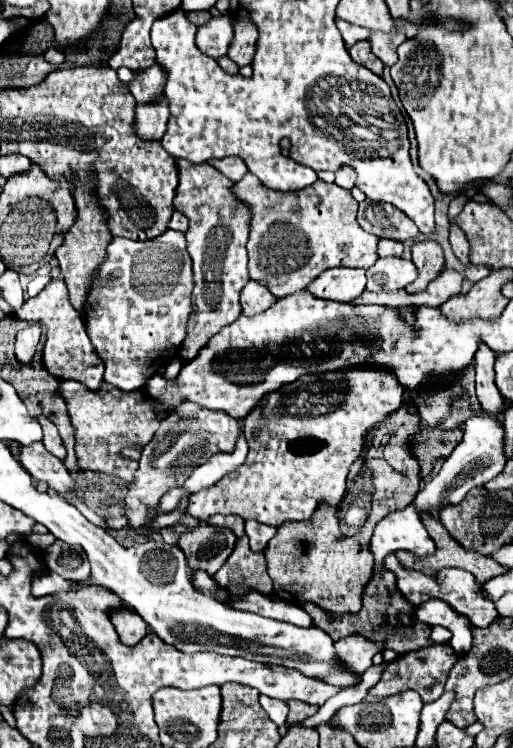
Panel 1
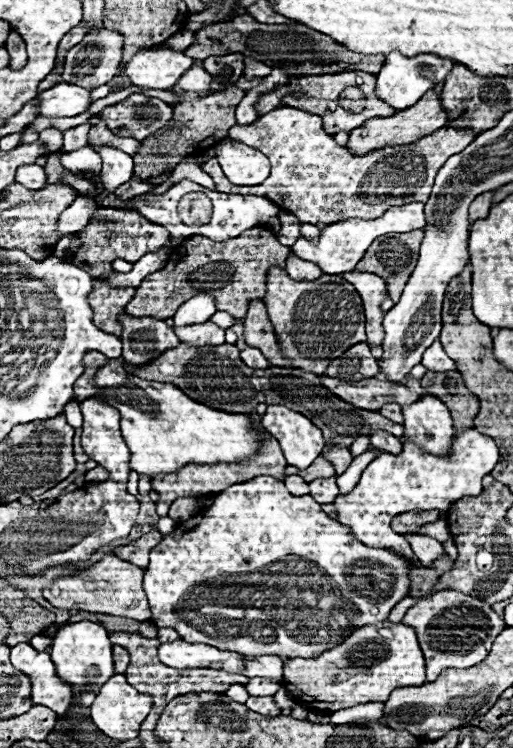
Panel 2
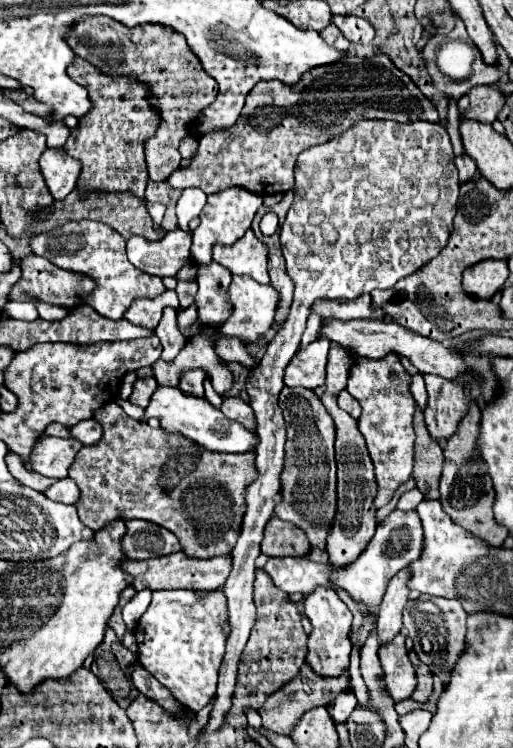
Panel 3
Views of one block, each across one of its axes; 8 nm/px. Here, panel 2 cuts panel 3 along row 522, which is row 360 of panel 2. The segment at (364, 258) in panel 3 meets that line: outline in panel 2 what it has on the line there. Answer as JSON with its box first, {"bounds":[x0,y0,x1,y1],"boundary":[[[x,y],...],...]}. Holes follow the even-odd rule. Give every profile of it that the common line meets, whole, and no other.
{"bounds":[240,346,270,368],"boundary":[[[246,346],[246,348],[240,352],[240,358],[242,358],[244,364],[250,366],[250,368],[268,368],[268,366],[270,366],[268,360],[262,356],[262,352],[260,352],[258,348]]]}

